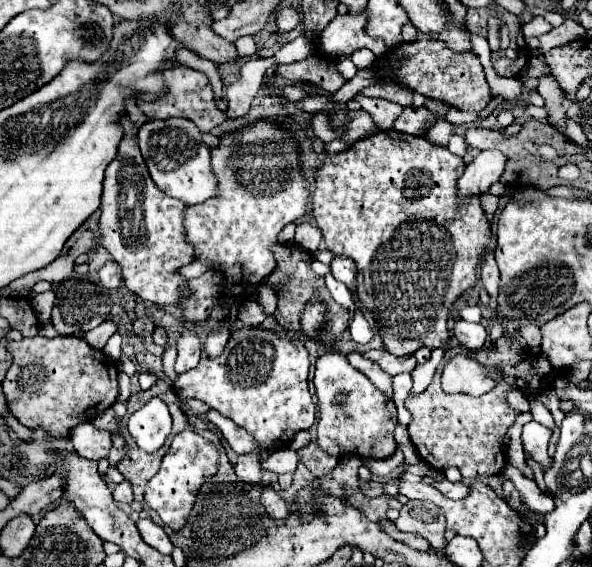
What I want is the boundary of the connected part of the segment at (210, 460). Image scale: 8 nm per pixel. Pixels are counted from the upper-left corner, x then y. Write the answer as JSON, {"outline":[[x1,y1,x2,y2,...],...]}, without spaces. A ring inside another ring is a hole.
{"outline":[[185,429,179,435,175,435,167,455,163,457,159,473,147,483,145,501,159,513,165,525,169,525,173,531,179,531,187,523,187,517,193,509,199,489,215,475,217,465,219,465,217,447,199,433,195,433,193,429]]}

